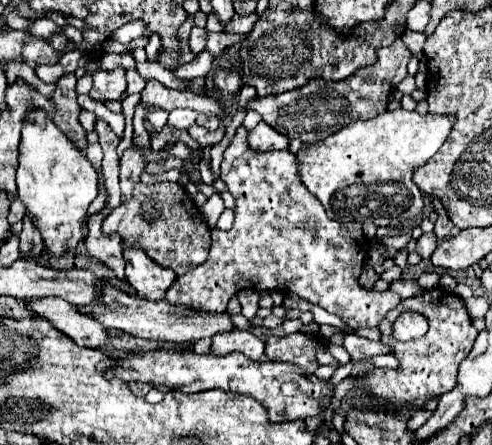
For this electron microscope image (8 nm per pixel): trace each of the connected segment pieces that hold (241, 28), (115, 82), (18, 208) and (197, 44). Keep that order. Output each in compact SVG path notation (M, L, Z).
M256 12L249 15L244 15L241 19L238 19L238 15L234 15L228 26L225 28L226 33L239 34L248 32L253 28L253 25L258 19Z
M96 70L94 72L94 86L90 90L90 98L106 102L106 100L118 100L122 92L126 90L126 70Z
M14 198L14 200L12 200L12 206L10 206L8 222L10 222L10 224L14 224L14 222L20 222L24 214L26 214L26 206L24 206L24 204L22 204L18 198Z
M196 26L192 28L192 32L190 32L190 48L192 48L194 54L204 52L206 38L208 38L208 30L206 28L196 28Z

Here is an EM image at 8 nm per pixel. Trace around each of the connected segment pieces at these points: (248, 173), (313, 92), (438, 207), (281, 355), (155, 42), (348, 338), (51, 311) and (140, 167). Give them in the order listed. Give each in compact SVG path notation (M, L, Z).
M240 126L234 140L226 148L220 176L226 182L230 194L236 198L234 226L228 232L212 228L212 248L208 260L198 268L186 272L184 276L178 276L174 286L166 292L166 300L172 304L190 306L198 312L226 312L230 298L244 288L252 288L258 292L278 290L292 292L308 300L310 304L316 304L326 312L340 316L354 330L378 326L380 320L402 302L402 298L394 292L372 294L358 284L358 276L370 250L370 244L362 230L358 226L342 226L326 216L322 204L318 204L318 200L314 200L314 196L306 192L298 176L296 156L290 150L250 152L250 148L246 148L246 132L248 130Z
M398 38L392 46L378 48L376 64L372 64L370 68L362 68L360 72L354 72L346 80L340 82L310 80L310 84L298 90L272 94L264 98L256 96L248 100L246 110L258 112L268 126L282 132L288 138L298 138L302 142L322 140L322 136L330 136L330 132L338 132L338 128L344 128L348 122L356 122L360 118L366 120L382 114L386 110L390 92L396 90L396 86L406 78L406 64L410 56L412 52Z
M428 196L430 198L430 202L432 202L432 206L434 206L434 210L436 210L436 214L438 214L438 220L436 220L436 228L434 228L434 234L442 240L442 238L446 238L448 236L448 232L454 228L454 224L452 224L452 220L446 216L446 210L442 208L442 204L440 204L440 200L434 200L432 196Z
M300 332L284 336L284 338L268 336L265 341L265 355L270 360L298 364L300 368L304 368L304 372L312 374L320 366L316 362L318 346L326 346L326 340L322 336L314 336L314 340L310 340L308 336Z
M153 33L149 42L145 47L145 51L147 52L147 57L149 62L157 62L159 55L163 51L163 47L161 45L161 37L158 34Z
M346 334L344 343L351 360L360 361L378 354L392 354L393 349L380 341L371 341L355 334Z
M38 298L26 304L26 308L40 318L50 320L50 324L74 340L78 346L96 348L106 342L106 330L90 316L76 312L76 306L58 298Z
M132 146L124 152L124 156L120 158L120 190L122 190L122 202L128 200L132 196L132 188L138 182L140 174L144 172L146 160L142 156L142 152Z

